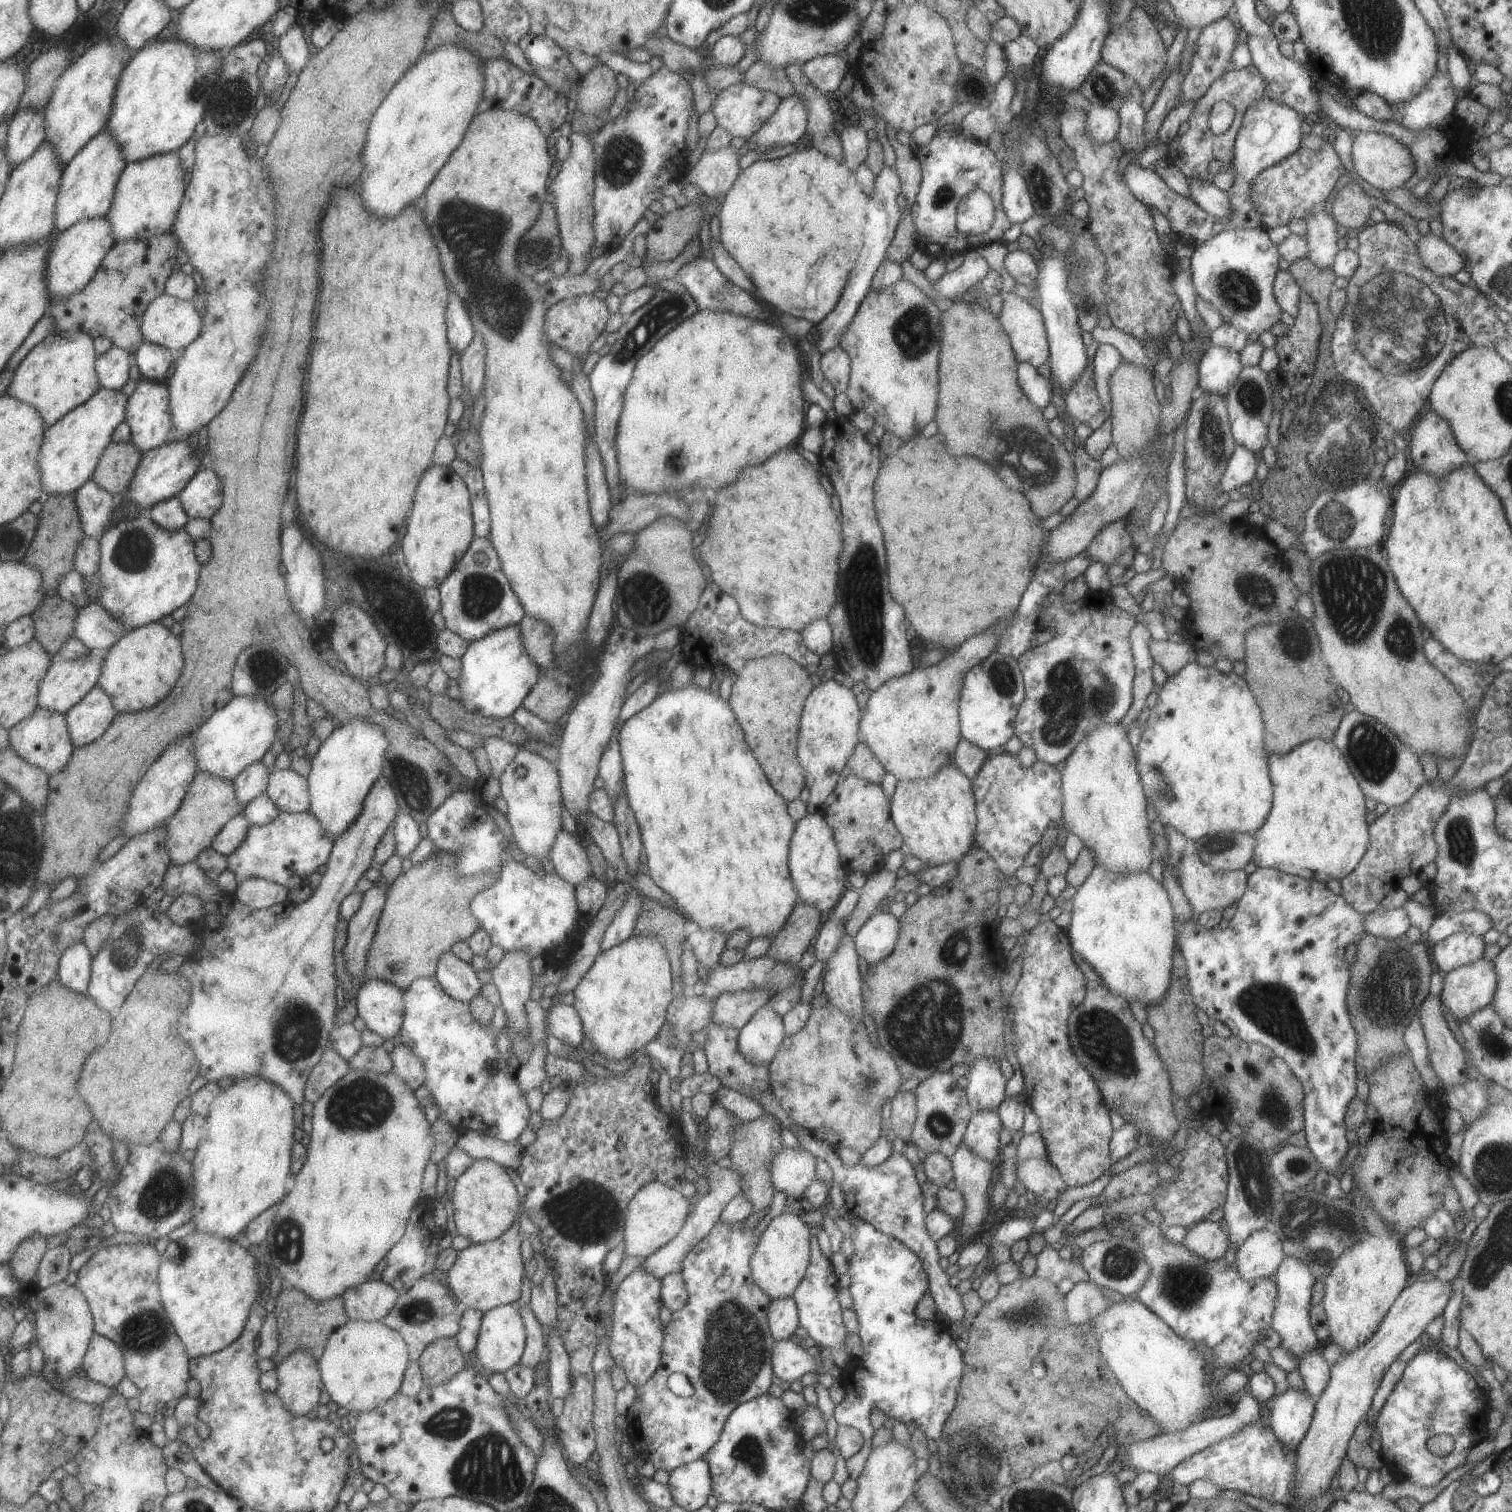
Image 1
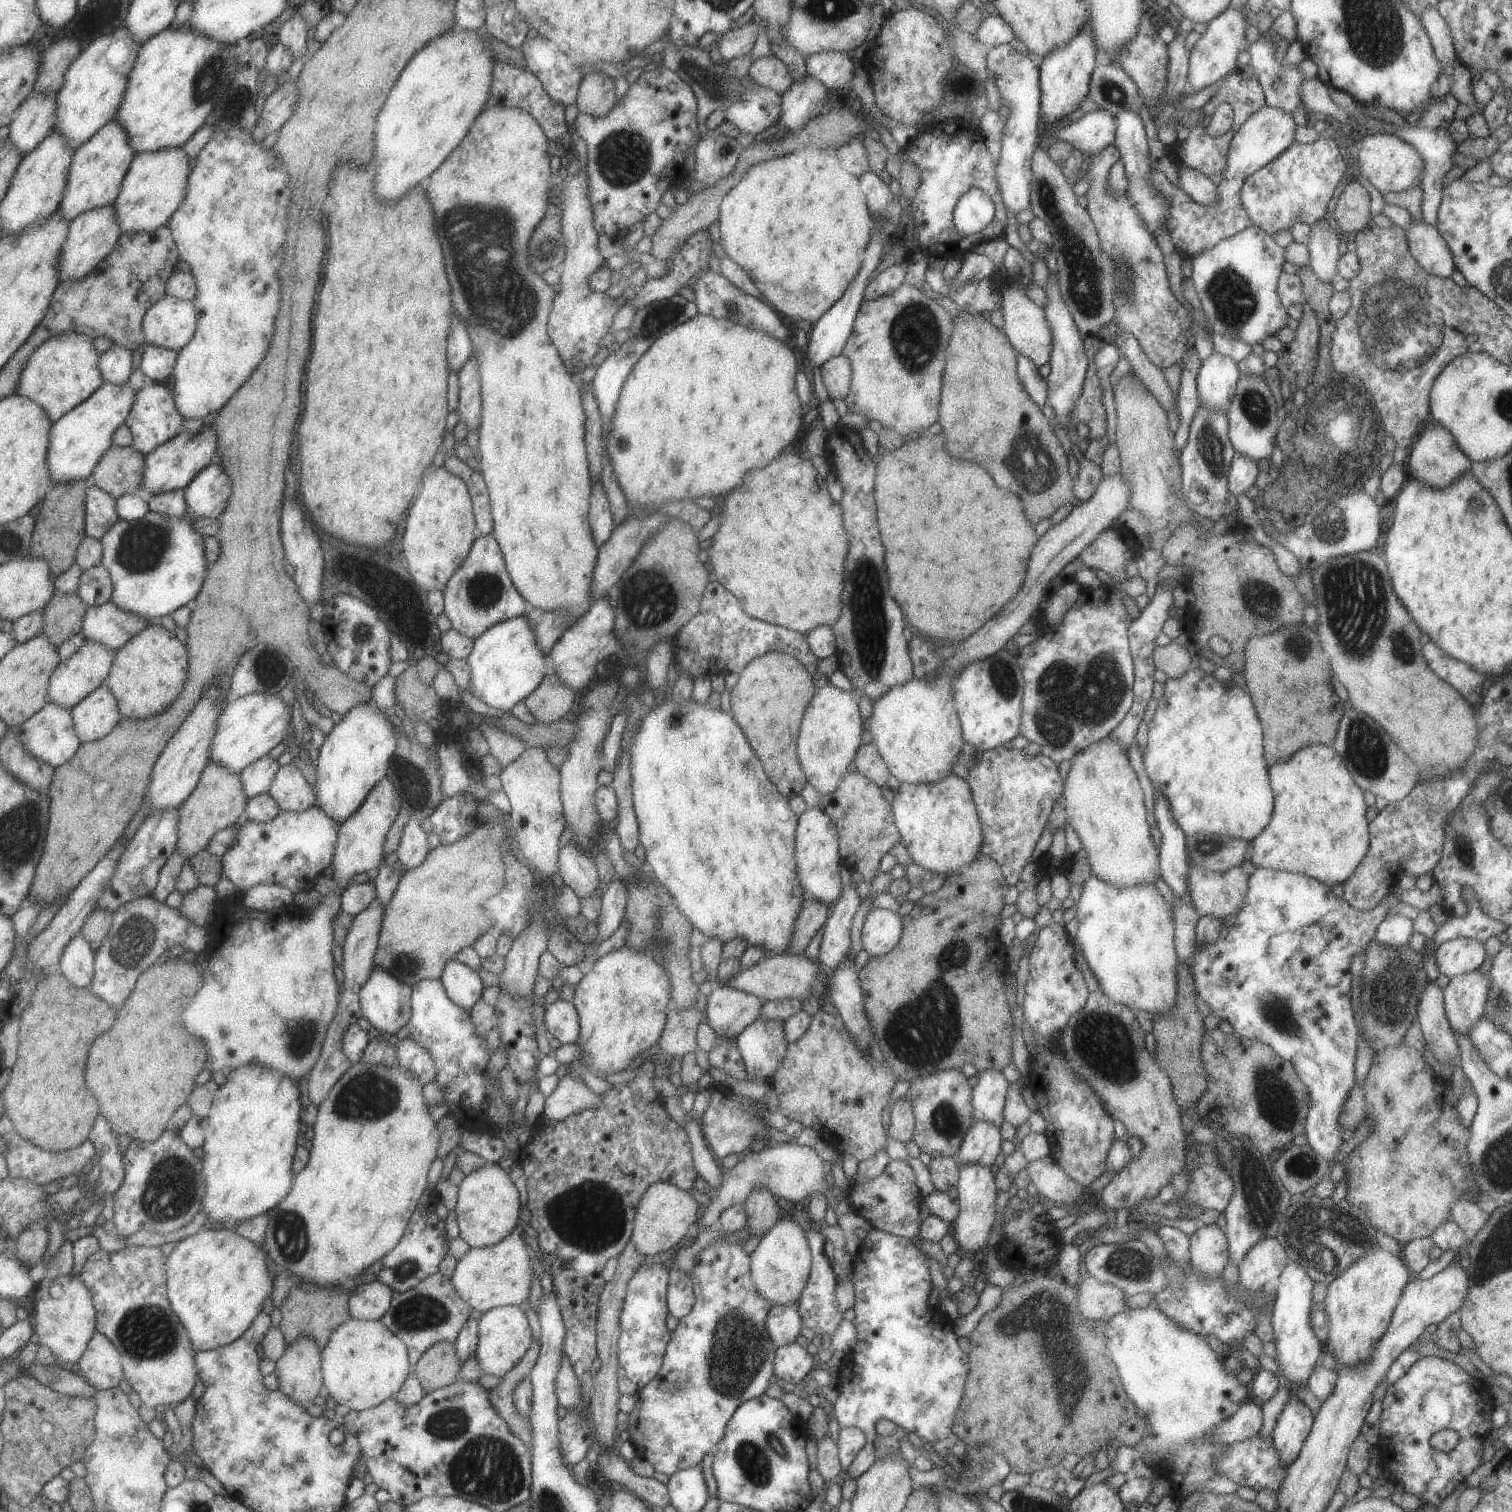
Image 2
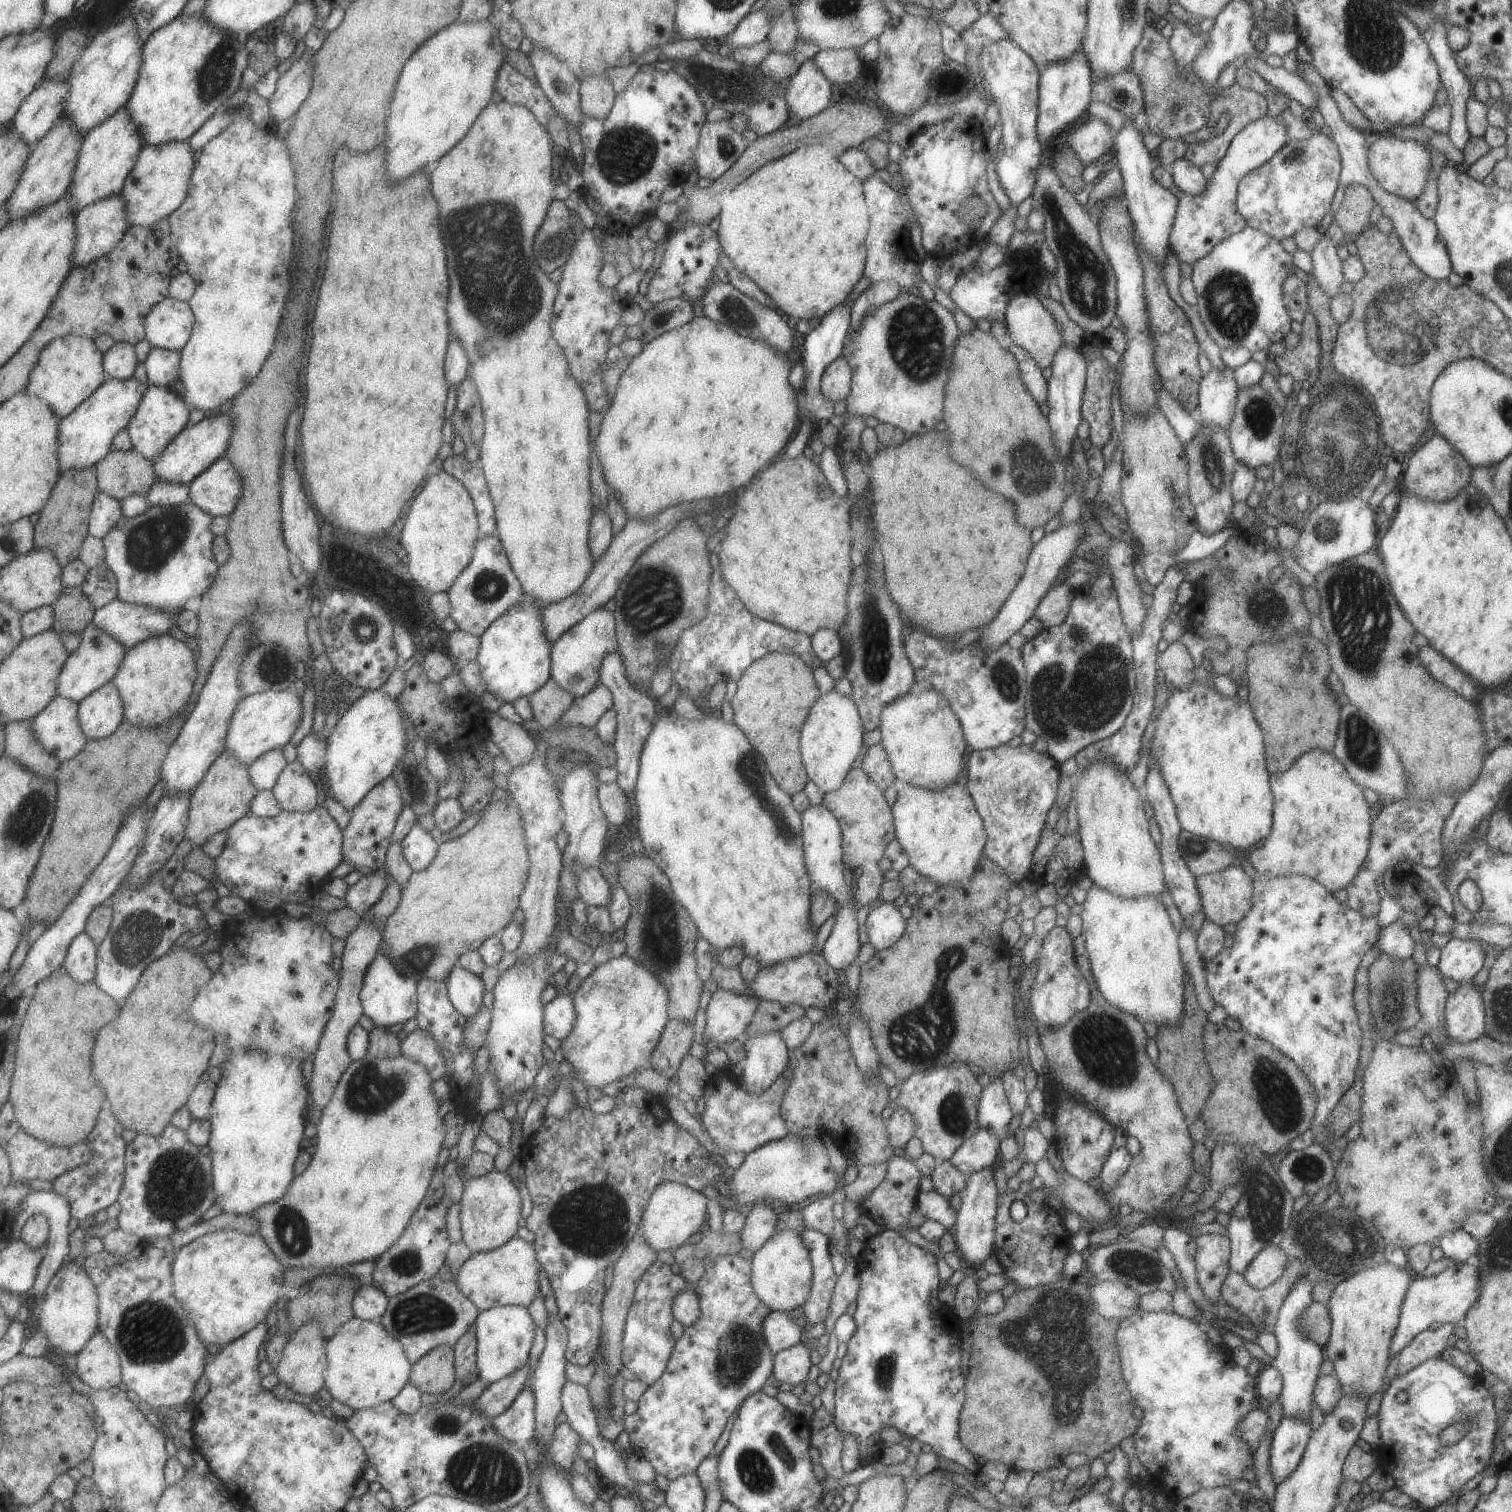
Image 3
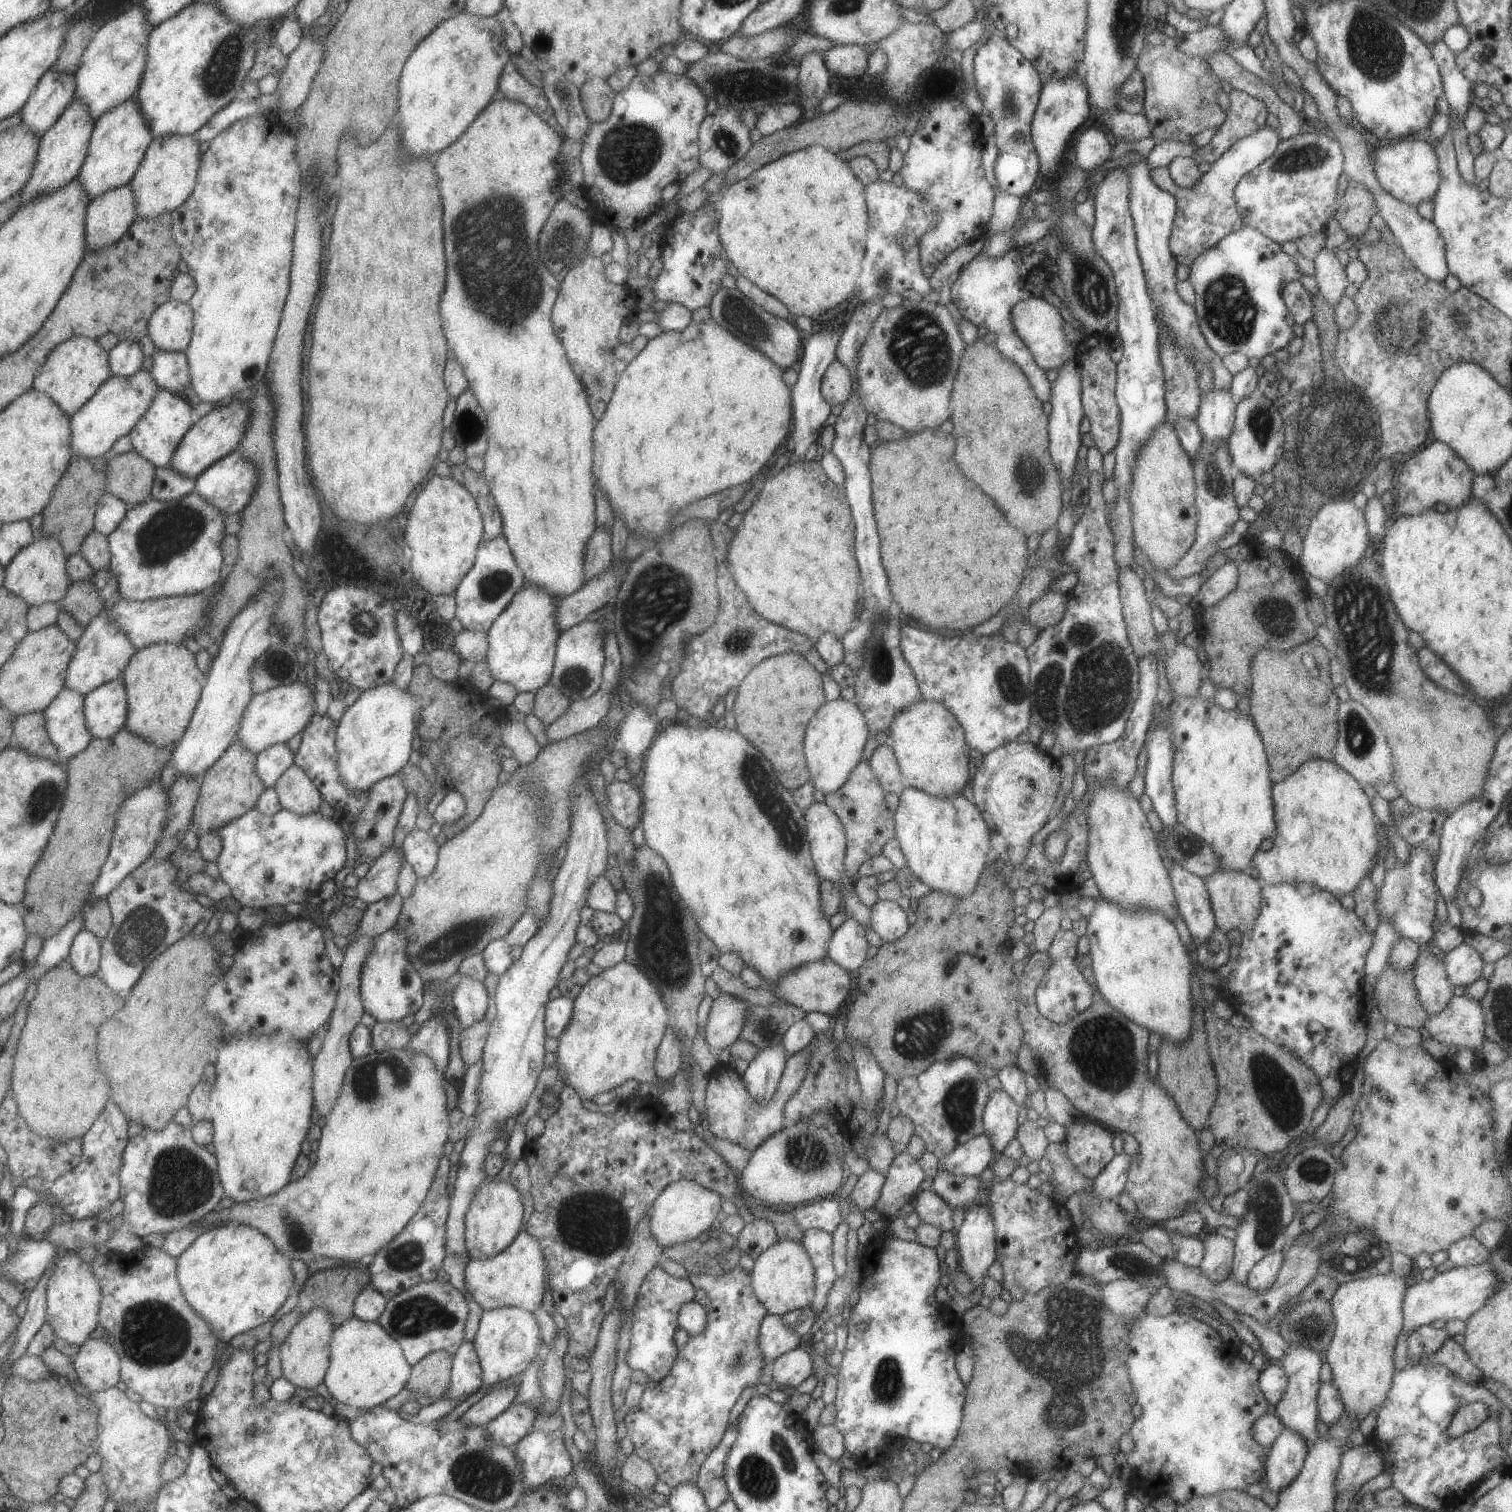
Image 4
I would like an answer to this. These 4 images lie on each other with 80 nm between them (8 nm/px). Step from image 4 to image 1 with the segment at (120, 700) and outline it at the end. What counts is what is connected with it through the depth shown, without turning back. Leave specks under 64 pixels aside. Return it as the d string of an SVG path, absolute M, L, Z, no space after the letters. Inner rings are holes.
M96 687L79 702L66 716L69 734L76 748L96 742L113 725L117 708L109 694Z

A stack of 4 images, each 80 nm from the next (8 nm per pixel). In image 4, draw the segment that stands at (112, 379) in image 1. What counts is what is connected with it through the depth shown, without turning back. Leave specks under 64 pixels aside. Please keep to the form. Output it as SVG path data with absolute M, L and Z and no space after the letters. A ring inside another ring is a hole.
M119 341L109 351L109 366L111 366L112 376L131 378L142 370L143 362L145 362L145 352L139 342Z

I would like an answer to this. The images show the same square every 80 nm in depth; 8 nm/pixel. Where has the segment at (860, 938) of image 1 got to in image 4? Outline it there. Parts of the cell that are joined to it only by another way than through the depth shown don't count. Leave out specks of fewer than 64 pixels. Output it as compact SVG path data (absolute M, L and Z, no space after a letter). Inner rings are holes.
M877 900L870 908L871 930L882 942L895 942L907 931L906 910L891 900Z

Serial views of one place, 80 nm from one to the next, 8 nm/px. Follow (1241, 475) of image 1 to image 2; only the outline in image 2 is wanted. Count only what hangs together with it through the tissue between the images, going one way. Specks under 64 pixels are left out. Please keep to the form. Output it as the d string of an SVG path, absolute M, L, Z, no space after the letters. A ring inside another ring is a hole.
M1234 452L1227 472L1227 490L1233 496L1233 501L1236 496L1254 486L1257 474L1259 472L1255 460Z

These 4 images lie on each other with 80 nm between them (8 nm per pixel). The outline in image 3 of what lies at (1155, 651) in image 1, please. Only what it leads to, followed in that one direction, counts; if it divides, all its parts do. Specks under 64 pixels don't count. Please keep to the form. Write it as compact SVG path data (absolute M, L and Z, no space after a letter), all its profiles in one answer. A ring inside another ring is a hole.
M1179 640L1157 655L1156 665L1163 672L1165 682L1176 689L1189 688L1193 682L1193 660Z

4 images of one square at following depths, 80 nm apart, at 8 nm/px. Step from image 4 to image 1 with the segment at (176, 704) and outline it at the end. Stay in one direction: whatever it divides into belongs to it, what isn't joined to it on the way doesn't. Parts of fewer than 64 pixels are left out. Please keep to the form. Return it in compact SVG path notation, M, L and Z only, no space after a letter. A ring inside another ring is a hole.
M159 621L130 631L104 653L104 662L98 686L109 694L119 713L140 712L156 706L168 697L184 669L179 640Z

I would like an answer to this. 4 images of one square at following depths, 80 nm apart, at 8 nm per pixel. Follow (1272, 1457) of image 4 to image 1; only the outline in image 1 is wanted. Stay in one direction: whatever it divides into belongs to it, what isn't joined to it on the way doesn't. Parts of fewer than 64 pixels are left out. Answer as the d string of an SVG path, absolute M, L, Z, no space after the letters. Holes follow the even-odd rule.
M1291 1388L1272 1397L1269 1426L1285 1450L1296 1450L1309 1428L1316 1400L1307 1390Z

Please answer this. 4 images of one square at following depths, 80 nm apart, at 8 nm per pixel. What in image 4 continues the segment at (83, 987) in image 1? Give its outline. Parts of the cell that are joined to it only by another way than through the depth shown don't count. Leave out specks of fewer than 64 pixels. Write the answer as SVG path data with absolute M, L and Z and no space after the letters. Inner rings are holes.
M84 928L75 938L70 962L77 974L97 976L102 958L102 941L91 930Z

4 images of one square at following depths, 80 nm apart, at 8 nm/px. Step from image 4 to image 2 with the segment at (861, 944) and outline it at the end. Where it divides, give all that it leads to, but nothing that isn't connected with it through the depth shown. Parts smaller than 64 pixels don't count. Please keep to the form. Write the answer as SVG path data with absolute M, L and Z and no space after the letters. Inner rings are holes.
M846 867L840 868L840 880L842 890L839 899L833 903L833 908L829 918L823 924L823 938L819 946L819 957L817 962L822 967L831 971L839 962L849 955L851 940L849 938L849 924L853 920L853 914L857 912L861 904L859 894L851 883L852 872Z

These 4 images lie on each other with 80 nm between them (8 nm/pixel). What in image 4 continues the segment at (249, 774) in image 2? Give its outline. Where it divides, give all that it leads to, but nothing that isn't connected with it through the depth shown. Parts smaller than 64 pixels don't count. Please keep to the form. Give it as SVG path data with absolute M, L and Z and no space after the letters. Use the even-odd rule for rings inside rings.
M287 743L273 744L263 748L255 758L255 774L266 788L273 787L277 778L294 763Z

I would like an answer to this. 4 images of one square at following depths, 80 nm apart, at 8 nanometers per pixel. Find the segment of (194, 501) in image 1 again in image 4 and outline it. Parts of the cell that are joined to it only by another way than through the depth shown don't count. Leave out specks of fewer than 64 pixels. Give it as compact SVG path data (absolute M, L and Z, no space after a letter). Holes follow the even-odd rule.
M231 452L195 478L195 492L205 498L211 506L221 510L221 514L229 515L241 512L251 500L257 488L257 468L249 458L241 458L239 452Z

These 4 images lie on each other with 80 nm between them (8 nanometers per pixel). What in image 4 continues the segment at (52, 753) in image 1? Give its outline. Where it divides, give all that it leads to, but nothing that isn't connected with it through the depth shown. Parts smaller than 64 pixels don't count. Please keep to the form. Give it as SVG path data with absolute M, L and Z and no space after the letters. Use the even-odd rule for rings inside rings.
M66 687L44 711L47 732L64 760L77 757L93 741L85 718L85 698Z

